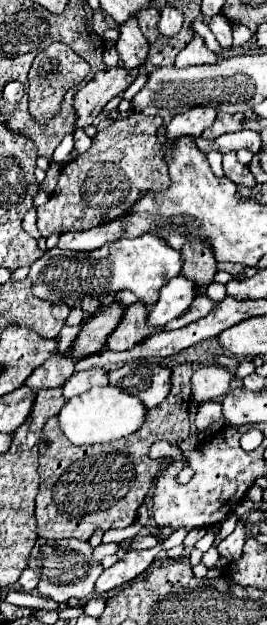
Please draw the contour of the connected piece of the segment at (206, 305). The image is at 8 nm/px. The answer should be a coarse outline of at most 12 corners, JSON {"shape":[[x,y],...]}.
{"shape":[[207,295],[195,301],[181,317],[169,321],[165,331],[175,331],[207,315],[215,303]]}

